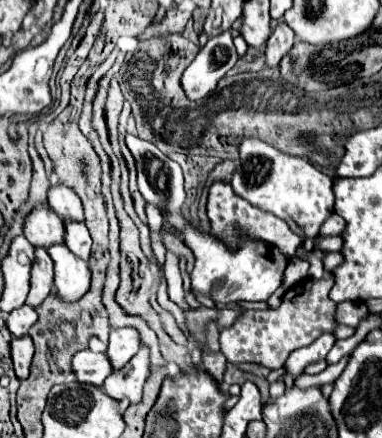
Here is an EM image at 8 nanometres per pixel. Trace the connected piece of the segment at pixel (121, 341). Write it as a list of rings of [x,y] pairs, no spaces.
[[[119,327],[111,331],[107,357],[115,369],[121,369],[141,347],[139,331],[135,327]]]

